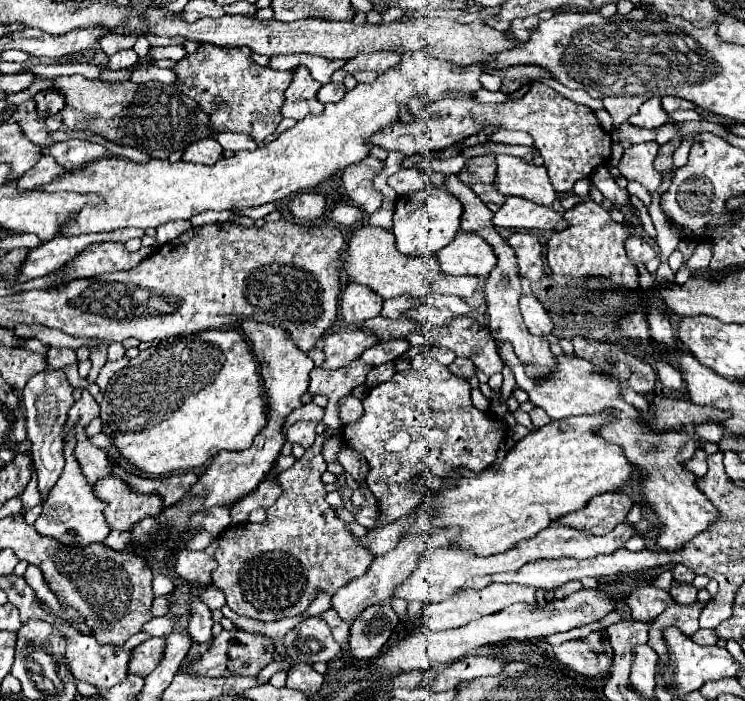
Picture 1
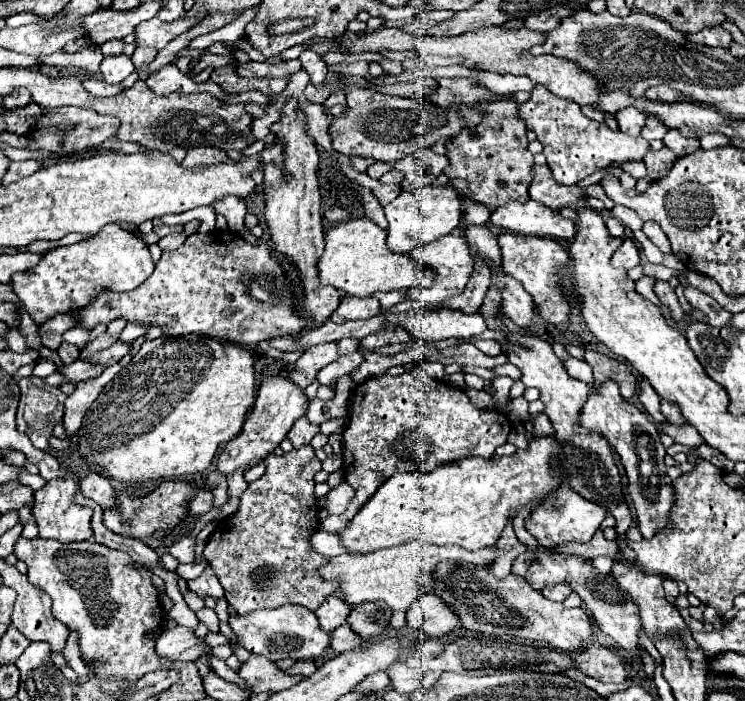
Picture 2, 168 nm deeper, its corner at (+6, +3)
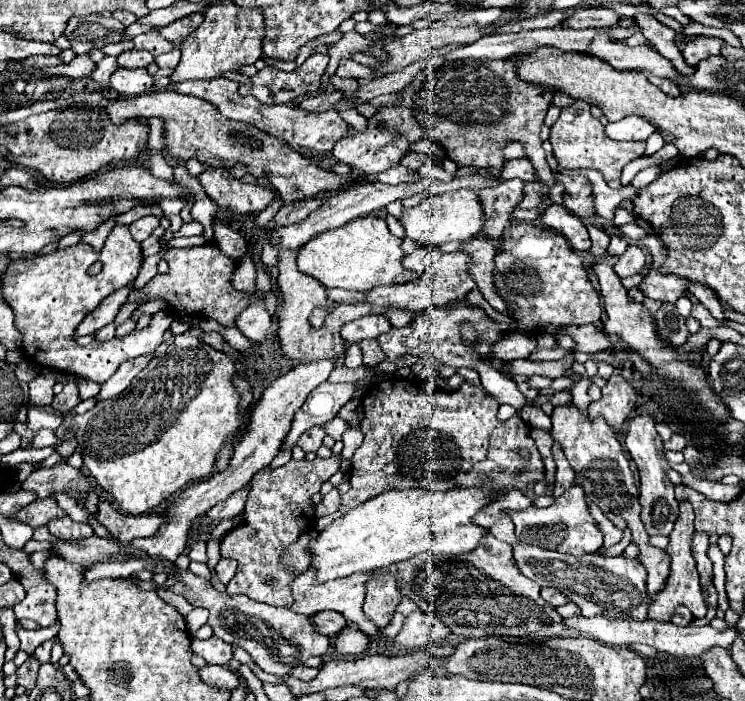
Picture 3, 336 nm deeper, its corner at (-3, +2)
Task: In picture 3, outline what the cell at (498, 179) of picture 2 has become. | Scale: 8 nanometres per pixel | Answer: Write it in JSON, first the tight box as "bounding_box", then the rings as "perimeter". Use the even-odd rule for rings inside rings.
{"bounding_box":[395,58,555,208],"perimeter":[[[467,58],[467,60],[445,62],[443,66],[431,66],[431,68],[425,68],[423,72],[419,72],[419,74],[415,76],[415,80],[411,80],[411,84],[407,84],[407,88],[401,90],[401,96],[399,96],[399,100],[395,102],[395,106],[407,106],[407,108],[411,108],[415,120],[419,120],[419,122],[427,128],[427,136],[429,136],[431,140],[437,140],[439,146],[445,148],[445,156],[447,156],[449,160],[453,160],[457,166],[479,166],[479,168],[497,168],[497,170],[499,170],[499,168],[503,168],[503,162],[505,162],[505,160],[503,160],[503,144],[507,144],[507,140],[519,140],[521,144],[525,144],[523,148],[525,148],[527,158],[531,160],[531,164],[533,164],[533,168],[535,168],[539,180],[537,180],[537,182],[525,182],[525,196],[519,206],[523,206],[523,204],[533,204],[533,208],[535,208],[535,206],[539,206],[539,204],[543,202],[541,194],[547,194],[549,188],[553,186],[553,174],[551,174],[551,168],[549,168],[549,164],[547,164],[547,160],[545,160],[545,152],[543,152],[543,148],[541,148],[541,138],[539,138],[539,132],[541,132],[545,114],[547,114],[549,106],[553,104],[553,94],[555,94],[555,88],[547,88],[547,86],[523,82],[523,80],[517,76],[517,68],[515,68],[515,62],[513,62],[513,60],[471,60],[471,58]]]}

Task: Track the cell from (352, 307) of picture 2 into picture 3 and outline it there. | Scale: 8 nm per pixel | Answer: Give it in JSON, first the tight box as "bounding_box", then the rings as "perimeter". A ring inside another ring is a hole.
{"bounding_box":[341,314,391,344],"perimeter":[[[371,314],[371,316],[363,316],[357,318],[353,322],[347,322],[341,330],[343,340],[347,340],[349,344],[357,344],[361,340],[371,340],[371,338],[379,338],[381,334],[389,332],[391,324],[383,314]]]}

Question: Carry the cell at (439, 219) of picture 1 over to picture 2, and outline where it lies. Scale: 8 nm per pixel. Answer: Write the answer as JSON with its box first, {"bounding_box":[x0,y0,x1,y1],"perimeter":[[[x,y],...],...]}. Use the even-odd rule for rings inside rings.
{"bounding_box":[384,185,462,253],"perimeter":[[[430,185],[418,191],[402,191],[392,203],[384,207],[388,219],[388,237],[386,245],[392,253],[412,253],[418,245],[426,245],[438,241],[440,237],[452,233],[462,219],[460,193],[452,187]]]}

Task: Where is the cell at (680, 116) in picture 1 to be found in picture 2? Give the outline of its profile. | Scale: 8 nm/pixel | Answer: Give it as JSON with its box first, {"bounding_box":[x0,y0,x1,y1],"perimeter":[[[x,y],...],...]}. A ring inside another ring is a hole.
{"bounding_box":[642,119,668,141],"perimeter":[[[648,119],[646,125],[644,125],[644,129],[642,129],[642,137],[644,137],[646,141],[652,141],[652,139],[664,139],[666,131],[668,131],[668,129],[664,127],[664,123],[662,123],[660,119]]]}

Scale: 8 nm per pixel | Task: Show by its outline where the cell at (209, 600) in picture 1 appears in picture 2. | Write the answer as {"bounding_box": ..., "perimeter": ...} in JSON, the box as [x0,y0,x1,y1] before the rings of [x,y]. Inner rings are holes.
{"bounding_box":[188,567,224,599],"perimeter":[[[208,567],[208,571],[204,571],[204,575],[200,575],[198,579],[192,579],[188,581],[188,587],[190,591],[194,591],[198,597],[214,597],[214,599],[220,599],[224,597],[224,589],[218,581],[218,577],[212,573],[212,569]]]}

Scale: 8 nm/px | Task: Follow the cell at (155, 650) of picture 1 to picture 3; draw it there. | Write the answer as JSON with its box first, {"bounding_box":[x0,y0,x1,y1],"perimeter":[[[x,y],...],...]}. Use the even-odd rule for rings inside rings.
{"bounding_box":[191,636,233,666],"perimeter":[[[211,636],[209,640],[191,640],[191,648],[207,664],[221,664],[221,666],[225,666],[233,658],[231,644],[215,638],[215,636]]]}

